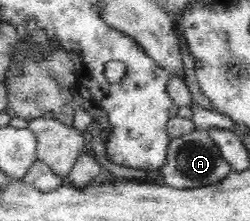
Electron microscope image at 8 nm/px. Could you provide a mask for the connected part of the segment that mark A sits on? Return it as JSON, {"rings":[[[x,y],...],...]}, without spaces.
{"rings":[[[204,130],[191,131],[189,134],[171,139],[168,144],[164,165],[157,170],[167,186],[178,189],[199,188],[222,181],[231,171],[228,163],[221,155],[218,147],[209,140]]]}

